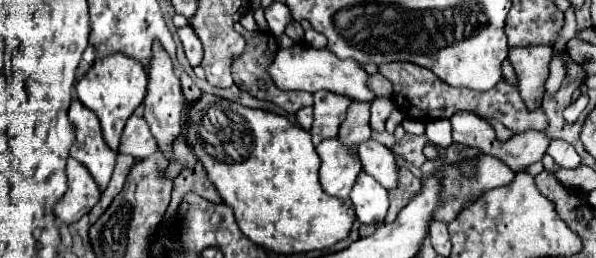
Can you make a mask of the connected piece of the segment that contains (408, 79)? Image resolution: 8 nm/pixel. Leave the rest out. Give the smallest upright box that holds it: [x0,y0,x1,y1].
[378,62,548,134]

